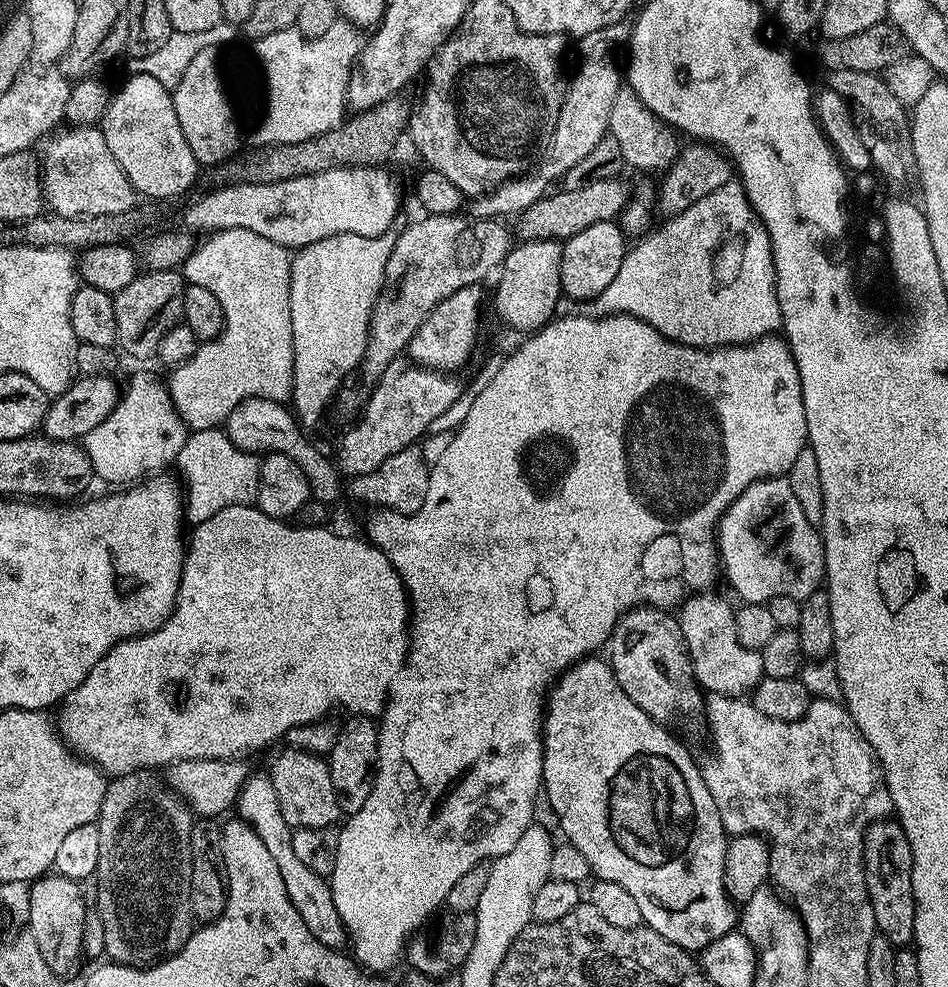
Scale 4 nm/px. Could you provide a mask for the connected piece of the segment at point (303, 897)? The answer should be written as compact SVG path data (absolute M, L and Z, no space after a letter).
M249 775L236 798L234 808L235 811L240 811L237 813L252 825L258 838L266 842L266 850L270 850L274 863L282 873L282 882L286 882L286 894L290 894L290 902L294 910L298 910L302 922L306 922L306 930L310 930L310 934L314 934L318 942L337 950L343 949L346 944L346 933L334 910L332 885L325 877L314 874L314 870L308 870L305 864L294 855L292 827L286 822L286 818L282 818L282 806L278 806L278 793L274 790L271 775Z

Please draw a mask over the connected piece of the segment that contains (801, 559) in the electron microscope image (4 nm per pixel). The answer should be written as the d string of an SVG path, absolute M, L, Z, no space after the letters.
M768 476L764 480L756 480L738 494L735 502L724 511L716 530L716 546L722 565L722 576L746 604L767 604L768 601L785 596L795 600L805 600L821 587L825 579L824 541L817 525L802 514L802 506L798 498L794 498L794 490L790 490L790 482L784 476Z

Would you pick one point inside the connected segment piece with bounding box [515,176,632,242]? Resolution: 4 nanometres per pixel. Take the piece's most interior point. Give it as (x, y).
(558, 217)

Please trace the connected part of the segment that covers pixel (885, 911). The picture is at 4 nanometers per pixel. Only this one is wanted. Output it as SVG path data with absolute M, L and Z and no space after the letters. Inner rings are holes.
M895 819L875 820L864 831L864 873L870 906L874 906L877 933L893 946L911 945L916 909L912 885L912 851L902 826Z

